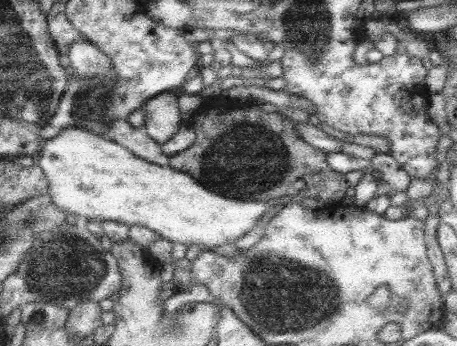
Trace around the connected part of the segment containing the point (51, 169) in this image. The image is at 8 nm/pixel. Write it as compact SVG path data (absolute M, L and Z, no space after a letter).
M66 127L58 135L52 136L52 139L43 140L34 161L48 183L46 195L56 210L98 223L114 221L128 227L144 227L172 245L201 245L210 250L214 246L234 244L235 240L255 227L257 219L268 212L270 205L276 204L275 201L254 203L227 199L201 187L196 180L183 172L147 163L111 139L84 131L80 127Z

